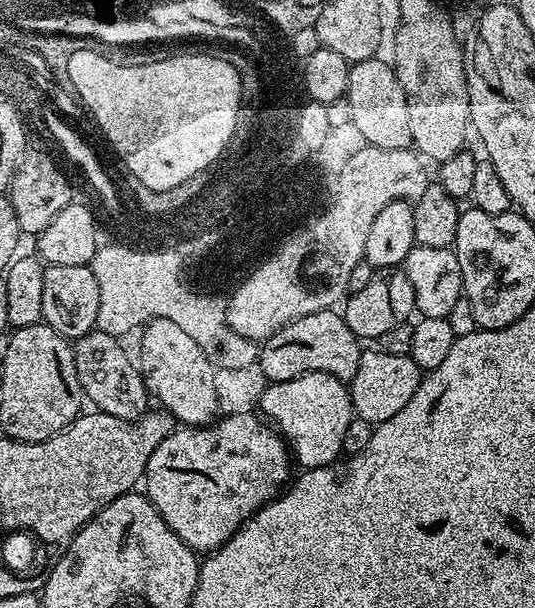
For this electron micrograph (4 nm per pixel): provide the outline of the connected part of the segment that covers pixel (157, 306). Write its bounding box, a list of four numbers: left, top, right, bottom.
[92,248,257,372]

